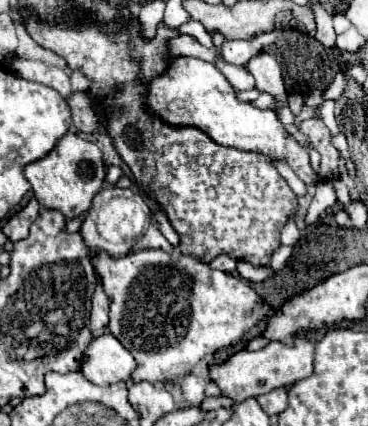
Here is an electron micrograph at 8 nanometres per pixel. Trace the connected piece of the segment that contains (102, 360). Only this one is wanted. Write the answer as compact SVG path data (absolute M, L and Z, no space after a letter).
M103 333L91 341L81 373L85 373L85 377L95 385L109 385L129 381L135 367L135 357L111 333Z

